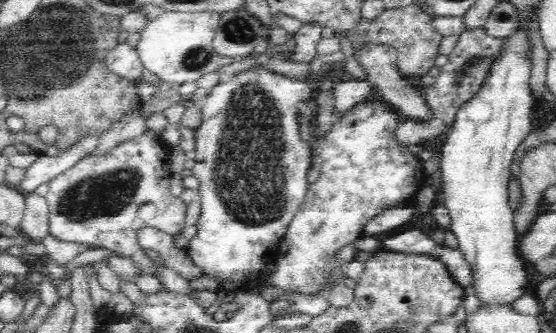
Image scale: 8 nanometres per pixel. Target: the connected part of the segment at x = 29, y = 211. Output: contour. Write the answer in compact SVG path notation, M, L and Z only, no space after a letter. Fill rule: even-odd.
M31 193L25 199L26 208L22 222L18 228L20 234L36 240L42 241L49 234L49 207L45 198L38 194Z

